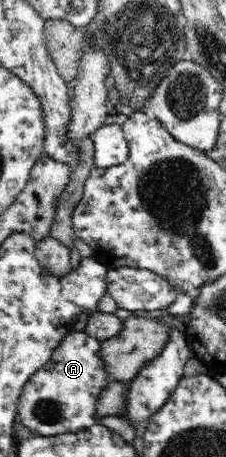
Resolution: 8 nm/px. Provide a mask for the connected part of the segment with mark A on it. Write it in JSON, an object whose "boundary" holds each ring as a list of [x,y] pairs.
{"boundary":[[[74,330],[65,335],[54,349],[50,361],[26,381],[17,404],[18,422],[33,434],[44,437],[78,433],[99,421],[96,404],[107,383],[114,380],[99,356],[100,342],[85,332]]]}

